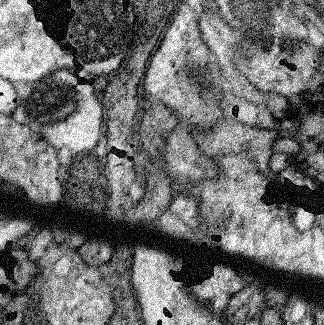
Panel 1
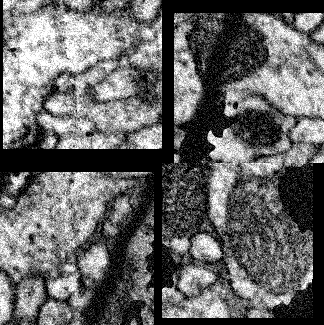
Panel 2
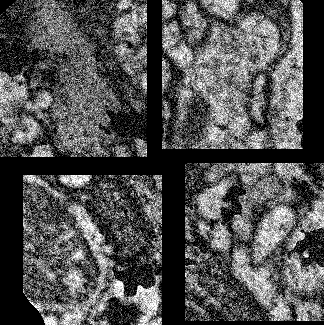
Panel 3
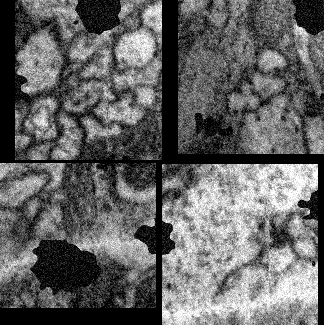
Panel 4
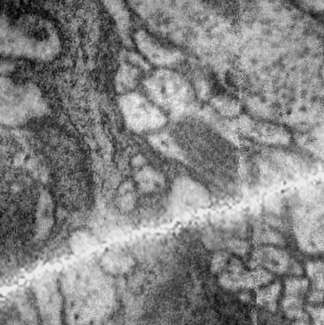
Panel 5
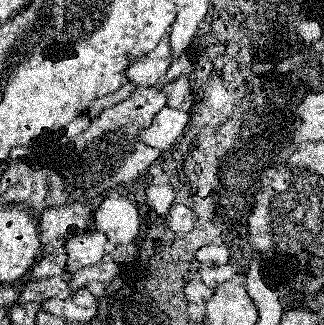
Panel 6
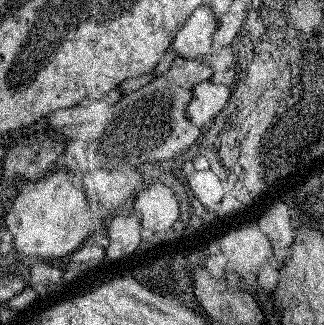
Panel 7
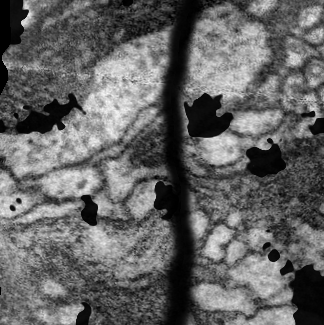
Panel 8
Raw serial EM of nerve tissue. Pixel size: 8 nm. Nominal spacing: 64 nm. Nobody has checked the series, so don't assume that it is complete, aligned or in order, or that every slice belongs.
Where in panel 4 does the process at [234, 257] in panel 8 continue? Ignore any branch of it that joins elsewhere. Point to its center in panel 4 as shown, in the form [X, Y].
[265, 85]

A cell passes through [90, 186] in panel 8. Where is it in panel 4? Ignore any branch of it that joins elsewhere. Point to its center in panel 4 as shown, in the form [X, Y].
[14, 193]

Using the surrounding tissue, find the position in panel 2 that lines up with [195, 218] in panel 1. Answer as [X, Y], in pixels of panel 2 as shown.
[105, 213]

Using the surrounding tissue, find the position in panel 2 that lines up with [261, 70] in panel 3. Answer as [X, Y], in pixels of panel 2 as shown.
[4, 203]

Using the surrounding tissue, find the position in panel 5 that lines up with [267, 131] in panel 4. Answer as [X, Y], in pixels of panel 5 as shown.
[96, 299]

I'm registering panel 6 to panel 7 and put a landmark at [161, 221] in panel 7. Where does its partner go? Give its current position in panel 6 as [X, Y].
[123, 238]

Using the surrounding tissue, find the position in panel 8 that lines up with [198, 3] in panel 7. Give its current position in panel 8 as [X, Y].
[49, 173]

